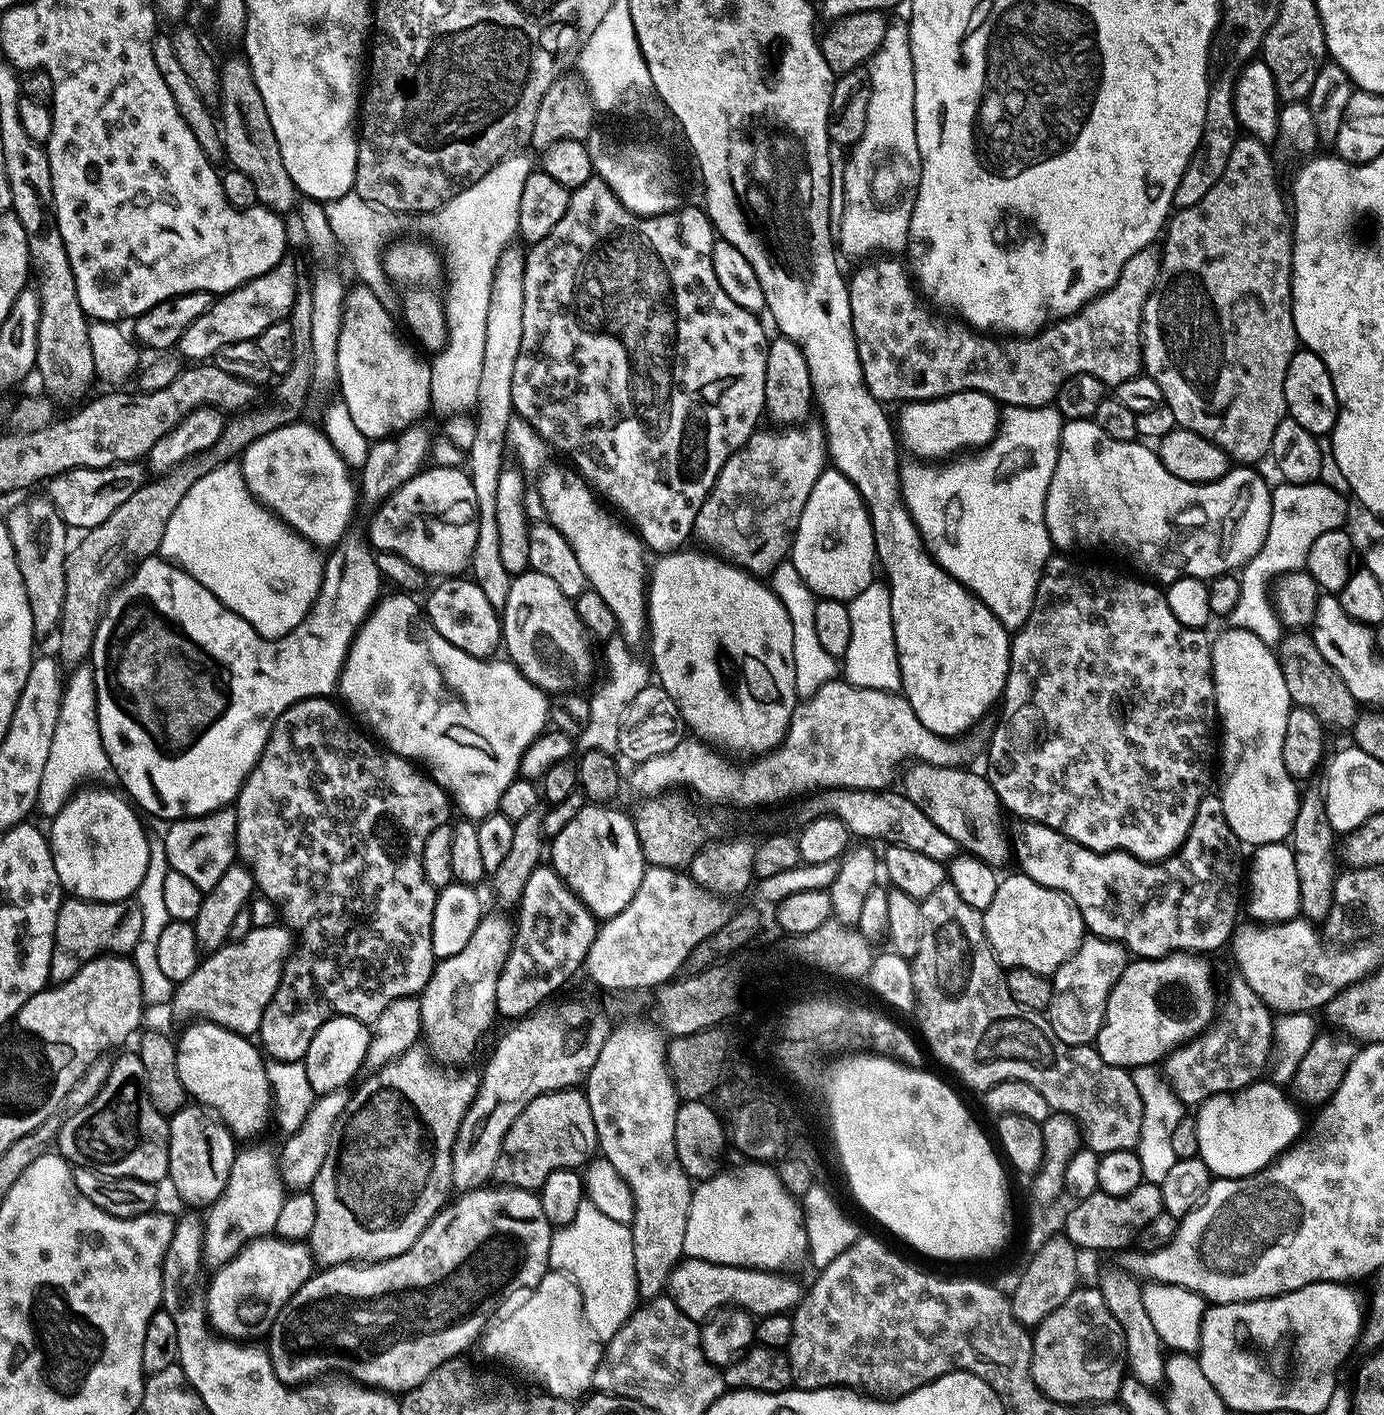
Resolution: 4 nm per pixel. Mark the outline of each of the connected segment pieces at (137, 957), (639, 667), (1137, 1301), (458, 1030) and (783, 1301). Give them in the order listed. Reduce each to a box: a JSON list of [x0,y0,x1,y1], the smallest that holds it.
[[130,838,174,1005],[578,638,652,755],[1098,1268,1166,1390],[418,914,513,1066],[666,1257,802,1321]]

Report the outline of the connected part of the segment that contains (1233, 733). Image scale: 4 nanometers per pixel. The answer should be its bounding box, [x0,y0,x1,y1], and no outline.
[1211,628,1301,848]

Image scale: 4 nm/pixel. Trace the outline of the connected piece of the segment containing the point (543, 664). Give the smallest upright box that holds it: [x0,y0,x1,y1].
[502,570,586,694]

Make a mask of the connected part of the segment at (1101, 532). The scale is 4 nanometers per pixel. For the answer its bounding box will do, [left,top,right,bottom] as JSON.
[1044,419,1272,586]

